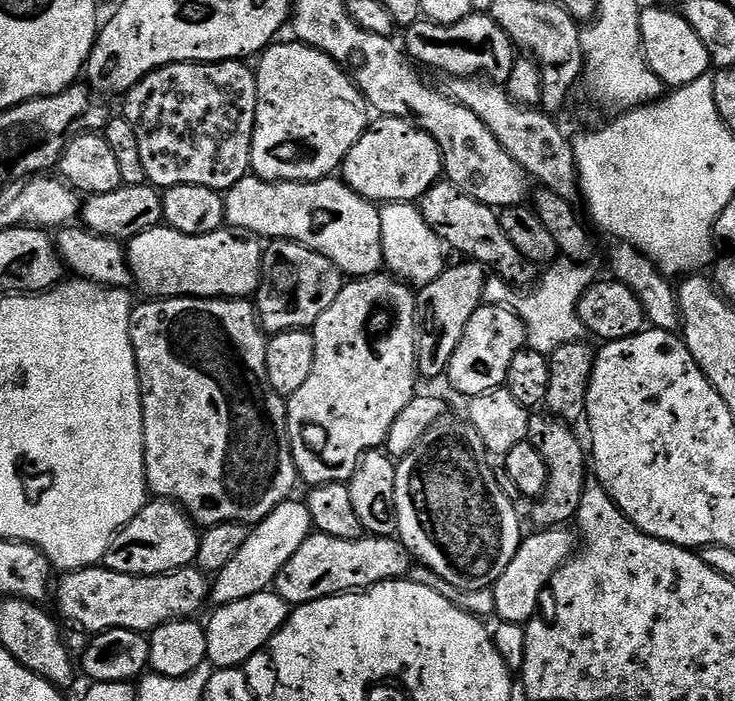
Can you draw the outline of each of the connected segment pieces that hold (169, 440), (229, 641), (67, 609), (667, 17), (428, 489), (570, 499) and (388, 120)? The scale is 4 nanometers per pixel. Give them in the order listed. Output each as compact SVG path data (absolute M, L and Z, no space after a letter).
M169 296L152 298L148 304L137 303L132 309L132 345L136 369L140 379L140 401L144 419L144 469L148 479L148 491L161 500L173 500L200 526L238 522L255 526L284 500L293 495L292 487L298 484L292 447L288 441L288 405L285 397L276 393L266 378L266 346L268 336L260 327L260 317L251 299L207 300L201 296Z
M269 590L250 594L250 598L242 598L238 602L221 604L215 609L209 620L206 620L206 650L208 651L207 663L213 669L239 668L251 656L258 654L274 638L278 629L288 621L289 604L275 592Z
M103 566L79 568L73 572L65 572L55 581L54 600L56 596L56 608L68 620L73 620L80 628L85 628L88 634L105 632L121 628L122 630L134 630L141 634L151 634L158 626L168 624L172 620L187 620L195 617L196 611L210 600L210 580L199 567L189 566L179 568L173 572L163 572L153 576L131 576L130 574L118 574L114 570Z
M645 7L640 13L640 37L648 69L669 89L681 88L707 76L713 67L710 54L706 54L706 46L702 46L702 38L698 38L694 26L690 26L679 11Z
M446 414L438 422L434 422L434 426L430 426L430 430L426 430L426 434L422 434L418 446L414 446L414 450L410 450L410 454L403 456L396 465L396 513L398 514L400 543L415 559L417 556L425 564L428 572L438 574L438 578L446 578L446 582L458 586L464 592L491 588L502 574L502 570L506 570L506 566L510 566L510 558L514 558L522 539L520 516L516 513L517 505L510 498L506 498L506 494L502 494L502 486L498 486L496 481L496 468L488 463L490 463L490 457L486 446L482 446L482 438L478 438L478 430L474 430L474 426L468 423L467 419L460 417L459 420L452 414Z
M530 415L530 430L528 431L527 443L542 454L542 458L548 467L548 485L540 499L531 505L532 520L537 529L559 528L575 521L576 511L580 495L584 492L586 477L586 448L580 445L578 437L572 433L573 429L565 424L563 420L557 420L551 415Z
M377 115L362 138L350 146L350 154L346 154L342 165L342 179L354 194L377 206L410 204L424 199L441 179L443 170L438 142L434 142L426 130L416 127L410 120Z

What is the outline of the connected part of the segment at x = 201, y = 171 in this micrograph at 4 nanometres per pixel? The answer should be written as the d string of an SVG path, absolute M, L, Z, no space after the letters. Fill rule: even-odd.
M223 60L222 62L218 62L217 64L167 64L166 66L162 66L158 70L154 70L150 75L146 78L142 78L138 83L134 85L131 90L126 93L123 97L124 100L124 108L122 108L122 115L128 119L130 122L130 126L134 126L134 135L138 138L138 150L142 153L142 166L146 166L146 178L148 179L148 183L152 185L153 188L157 190L163 190L166 188L173 188L174 186L206 186L210 190L214 190L215 192L224 194L227 193L228 189L235 186L239 180L249 175L250 169L252 167L252 135L254 134L254 130L256 129L256 73L253 71L251 67L247 68L247 63L241 62L239 60Z

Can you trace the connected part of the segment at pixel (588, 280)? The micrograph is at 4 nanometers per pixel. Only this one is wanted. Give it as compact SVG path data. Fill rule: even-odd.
M567 258L557 259L543 269L544 277L541 278L540 285L529 296L511 301L512 311L518 318L522 318L524 328L528 331L527 347L549 357L554 350L558 350L558 346L574 344L585 339L586 333L576 307L582 294L594 282L594 276L588 266L587 263Z

